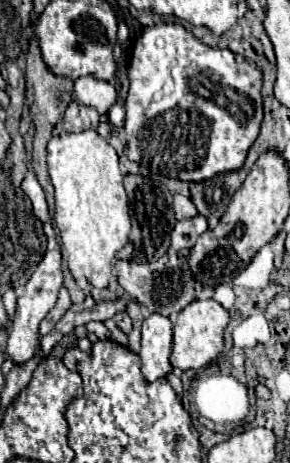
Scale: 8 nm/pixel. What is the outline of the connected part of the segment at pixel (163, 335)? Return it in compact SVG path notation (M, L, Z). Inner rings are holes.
M151 313L141 327L141 371L147 381L165 377L171 371L171 321L165 315Z

